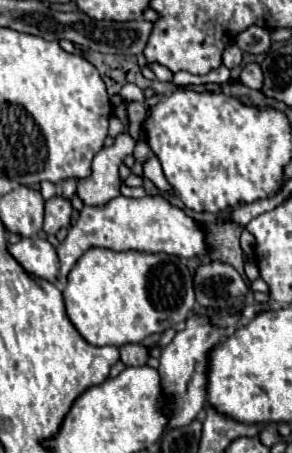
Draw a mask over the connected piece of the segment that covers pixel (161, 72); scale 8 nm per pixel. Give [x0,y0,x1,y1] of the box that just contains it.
[147,62,173,82]

